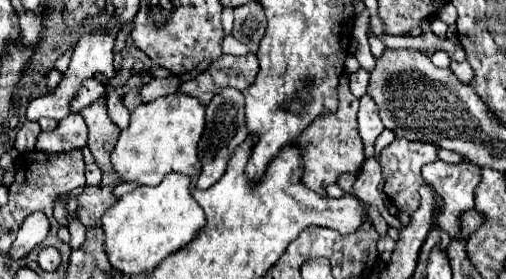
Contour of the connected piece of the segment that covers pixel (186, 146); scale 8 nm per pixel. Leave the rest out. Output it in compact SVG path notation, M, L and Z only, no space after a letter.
M184 93L158 97L148 103L140 103L132 113L130 127L120 133L120 139L112 151L112 165L122 181L138 185L158 185L168 173L198 175L198 141L204 131L206 107Z

